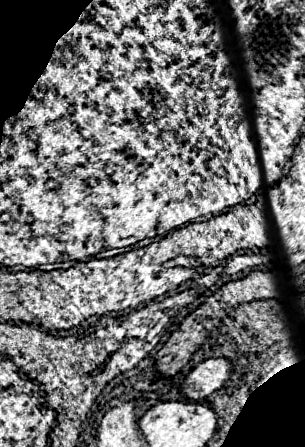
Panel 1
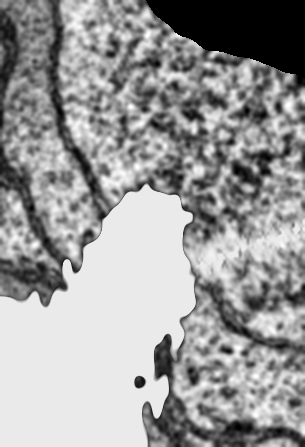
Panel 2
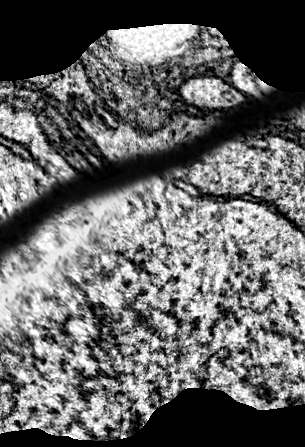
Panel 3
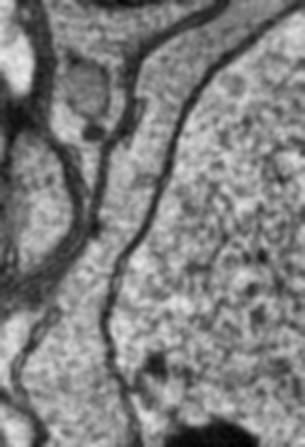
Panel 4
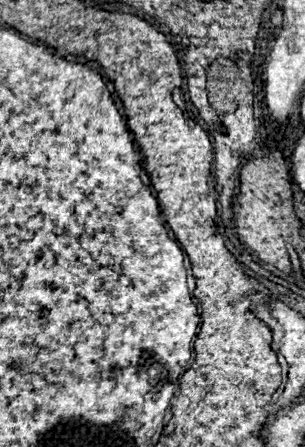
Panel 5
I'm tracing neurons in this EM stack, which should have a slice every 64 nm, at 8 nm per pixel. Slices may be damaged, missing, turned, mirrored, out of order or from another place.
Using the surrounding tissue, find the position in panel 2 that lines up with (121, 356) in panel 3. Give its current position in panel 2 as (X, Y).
(257, 139)

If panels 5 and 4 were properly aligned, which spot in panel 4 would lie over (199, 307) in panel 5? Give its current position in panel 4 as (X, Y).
(105, 306)

